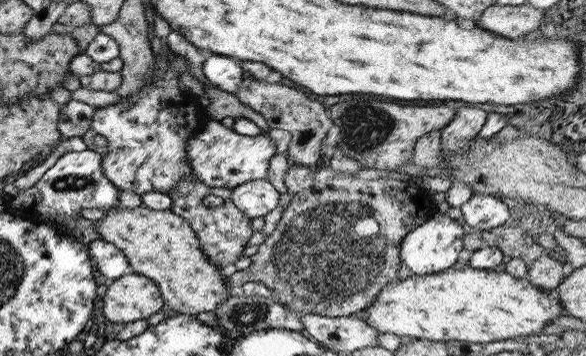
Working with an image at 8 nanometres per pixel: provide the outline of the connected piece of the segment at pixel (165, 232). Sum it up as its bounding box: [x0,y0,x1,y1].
[94,205,236,316]

